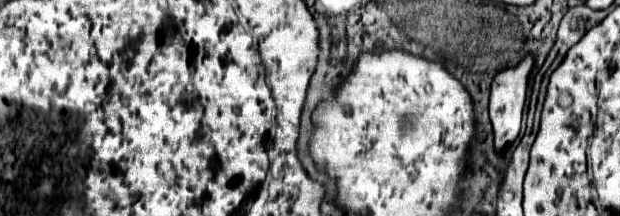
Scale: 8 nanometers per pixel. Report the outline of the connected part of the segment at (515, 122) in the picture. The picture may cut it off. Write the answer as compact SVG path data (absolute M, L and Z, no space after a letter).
M527 54L517 66L501 70L491 84L489 116L495 132L495 148L507 148L521 130L521 116L527 98L529 74L535 66L535 56Z

